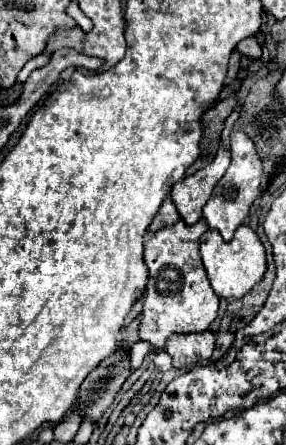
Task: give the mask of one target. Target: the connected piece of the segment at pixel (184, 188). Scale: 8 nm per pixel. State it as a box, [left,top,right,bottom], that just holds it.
[170,145,230,225]

